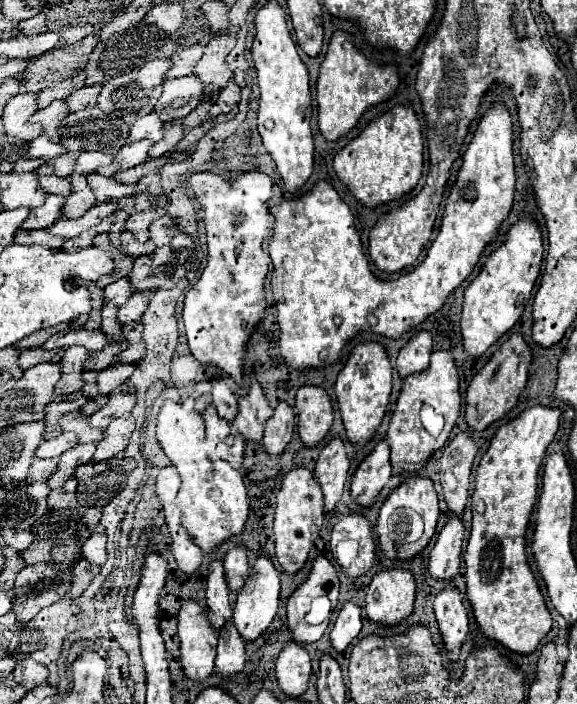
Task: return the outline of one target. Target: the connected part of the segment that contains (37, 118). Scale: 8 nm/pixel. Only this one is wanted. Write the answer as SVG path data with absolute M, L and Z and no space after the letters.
M54 100L50 106L46 106L46 108L42 108L42 110L38 110L36 114L32 114L30 118L30 122L34 122L34 124L40 124L42 128L44 128L44 132L52 138L52 142L56 142L58 140L58 126L60 126L60 122L62 122L62 118L68 114L68 110L66 110L66 104L64 104L64 100Z

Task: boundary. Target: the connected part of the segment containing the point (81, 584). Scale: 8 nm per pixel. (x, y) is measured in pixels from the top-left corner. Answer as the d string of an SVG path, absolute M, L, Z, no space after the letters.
M78 560L78 562L74 564L74 568L72 568L72 576L74 576L74 578L72 578L68 596L70 596L70 598L78 598L78 596L86 590L86 586L90 584L90 580L92 580L98 572L100 572L98 566L92 566L92 564L86 562L86 560Z

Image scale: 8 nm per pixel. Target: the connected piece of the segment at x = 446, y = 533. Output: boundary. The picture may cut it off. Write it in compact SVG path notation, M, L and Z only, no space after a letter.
M450 514L448 522L438 534L438 540L430 552L428 572L434 578L454 578L460 568L462 556L462 540L464 540L464 520L458 514Z

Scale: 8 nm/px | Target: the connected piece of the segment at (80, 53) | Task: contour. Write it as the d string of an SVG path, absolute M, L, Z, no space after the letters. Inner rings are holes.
M88 34L88 38L82 38L74 44L60 44L54 50L48 50L48 54L40 54L32 60L28 60L28 68L20 76L20 88L24 92L40 92L52 82L66 80L76 76L88 62L90 52L98 44L98 34ZM78 42L86 42L86 46L76 46ZM70 54L70 58L66 58Z

